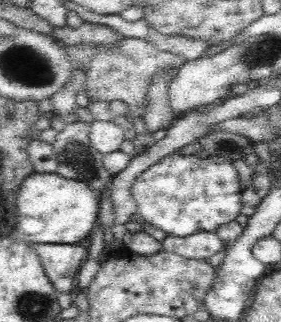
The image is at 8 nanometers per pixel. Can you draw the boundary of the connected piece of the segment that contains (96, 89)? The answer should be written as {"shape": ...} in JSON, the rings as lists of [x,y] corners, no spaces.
{"shape":[[[123,38],[115,44],[73,44],[65,46],[73,70],[81,70],[85,74],[84,90],[90,101],[122,100],[128,110],[139,117],[145,110],[146,92],[151,79],[159,71],[180,67],[186,60],[170,52],[163,52],[149,41],[140,38]]]}

